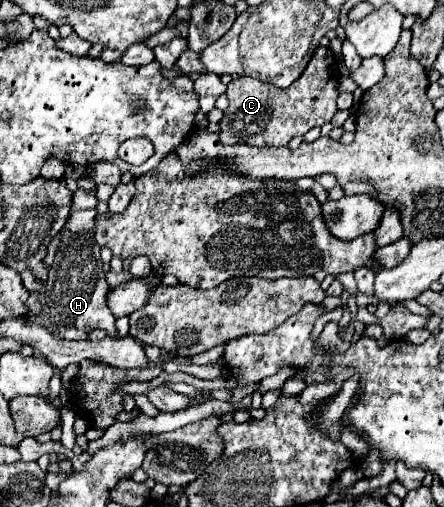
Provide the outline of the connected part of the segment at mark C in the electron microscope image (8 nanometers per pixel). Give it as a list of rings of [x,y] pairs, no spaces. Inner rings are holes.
[[[319,46],[305,72],[289,88],[277,88],[249,76],[237,76],[227,86],[229,106],[219,122],[219,140],[223,144],[249,146],[287,146],[293,136],[303,136],[315,126],[327,124],[337,110],[339,62],[327,46]]]

